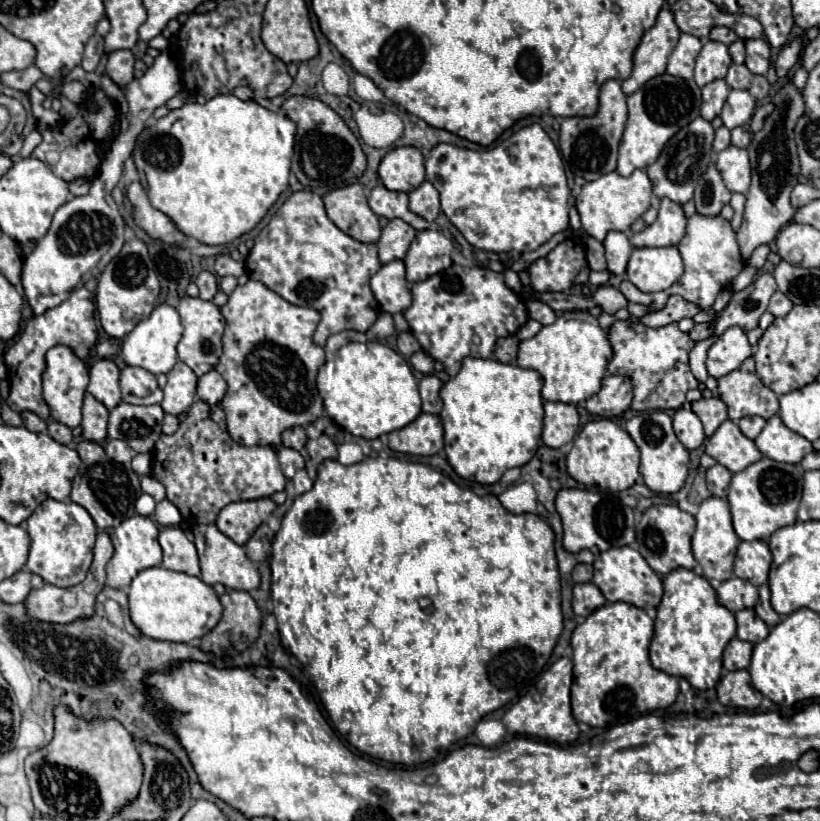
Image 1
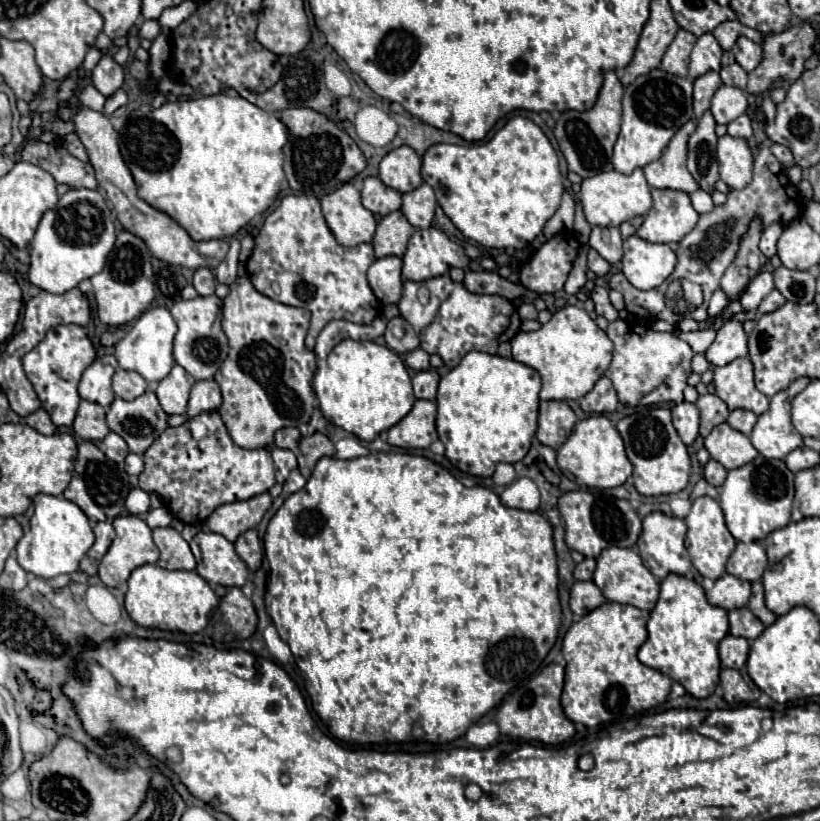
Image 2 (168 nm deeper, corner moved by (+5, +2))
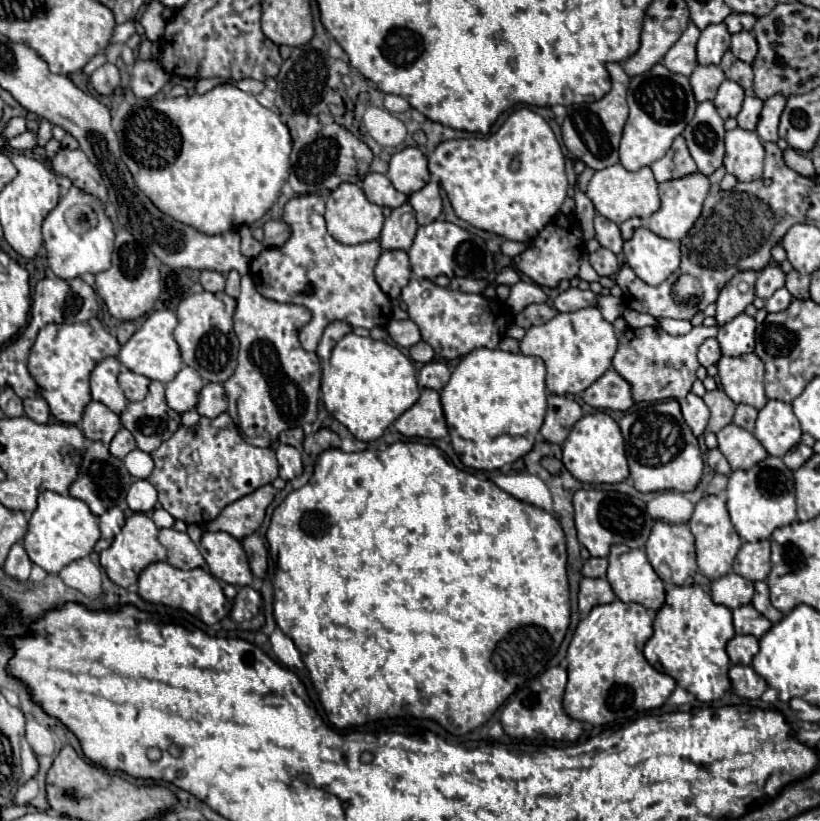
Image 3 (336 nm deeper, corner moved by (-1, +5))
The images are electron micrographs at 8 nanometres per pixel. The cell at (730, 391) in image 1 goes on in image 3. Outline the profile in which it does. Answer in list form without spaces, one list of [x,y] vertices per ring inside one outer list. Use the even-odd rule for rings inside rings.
[[[743,354],[743,356],[737,356],[737,358],[721,356],[721,360],[717,362],[717,368],[719,368],[721,386],[735,404],[751,404],[757,410],[767,404],[767,396],[763,392],[763,374],[765,374],[765,370],[761,366],[761,360],[755,354]]]

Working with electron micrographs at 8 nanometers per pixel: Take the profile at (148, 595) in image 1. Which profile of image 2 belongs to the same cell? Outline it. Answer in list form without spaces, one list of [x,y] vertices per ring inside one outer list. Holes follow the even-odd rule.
[[[141,565],[131,573],[127,585],[125,609],[137,625],[147,629],[193,635],[205,629],[209,615],[219,605],[217,595],[197,571],[167,571],[159,565]]]

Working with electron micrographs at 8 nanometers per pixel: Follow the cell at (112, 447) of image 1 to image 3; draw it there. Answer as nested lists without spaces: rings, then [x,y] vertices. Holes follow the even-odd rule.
[[[121,428],[117,434],[115,434],[115,438],[111,440],[111,454],[115,456],[115,458],[125,458],[131,450],[135,450],[137,448],[137,442],[135,442],[135,438],[133,438],[133,434],[129,432],[129,430],[125,430],[125,428]]]

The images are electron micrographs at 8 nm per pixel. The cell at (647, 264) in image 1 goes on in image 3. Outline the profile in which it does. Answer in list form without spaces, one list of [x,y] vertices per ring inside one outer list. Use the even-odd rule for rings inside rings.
[[[643,226],[637,228],[635,234],[633,234],[633,238],[625,242],[623,254],[625,254],[625,260],[627,260],[627,264],[631,266],[631,270],[633,270],[643,282],[647,282],[649,286],[659,286],[661,282],[665,282],[665,280],[679,268],[679,258],[681,258],[679,242],[661,238],[661,236],[653,234],[649,228],[643,228]]]

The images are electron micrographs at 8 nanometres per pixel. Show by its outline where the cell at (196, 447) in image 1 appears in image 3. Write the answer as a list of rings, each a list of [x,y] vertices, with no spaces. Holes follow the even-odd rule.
[[[219,414],[213,420],[201,418],[195,430],[179,426],[173,438],[165,440],[151,456],[155,470],[147,480],[155,486],[161,506],[175,520],[199,526],[215,520],[227,504],[273,482],[279,470],[275,452],[247,444],[229,414]]]

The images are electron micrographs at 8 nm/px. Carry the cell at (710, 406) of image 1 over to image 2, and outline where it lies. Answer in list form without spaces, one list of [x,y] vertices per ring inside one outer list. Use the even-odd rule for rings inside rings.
[[[711,393],[703,395],[703,397],[697,399],[695,405],[697,405],[699,413],[701,413],[701,435],[703,437],[707,437],[713,427],[727,421],[729,409],[717,395],[711,395]]]

